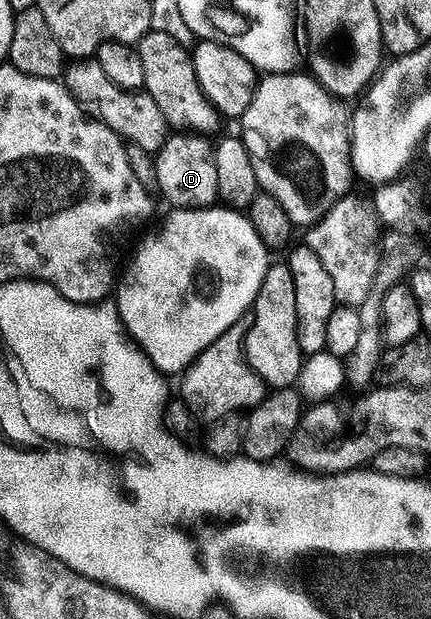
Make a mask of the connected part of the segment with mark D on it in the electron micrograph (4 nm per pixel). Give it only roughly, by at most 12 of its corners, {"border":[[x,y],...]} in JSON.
{"border":[[176,131],[156,159],[156,186],[177,209],[218,201],[207,136]]}

